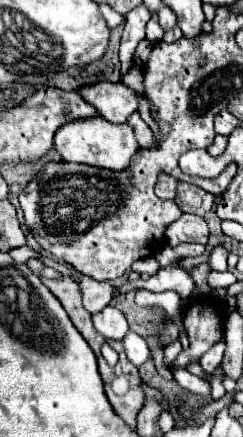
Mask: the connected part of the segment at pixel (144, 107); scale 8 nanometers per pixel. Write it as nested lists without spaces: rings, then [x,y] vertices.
[[[138,95],[138,99],[139,99],[139,113],[141,118],[143,119],[143,121],[149,126],[149,128],[151,129],[156,142],[159,142],[159,140],[161,140],[161,136],[159,134],[159,128],[157,126],[157,124],[155,124],[155,121],[152,119],[151,115],[150,115],[150,104],[148,102],[148,100],[140,95]]]

